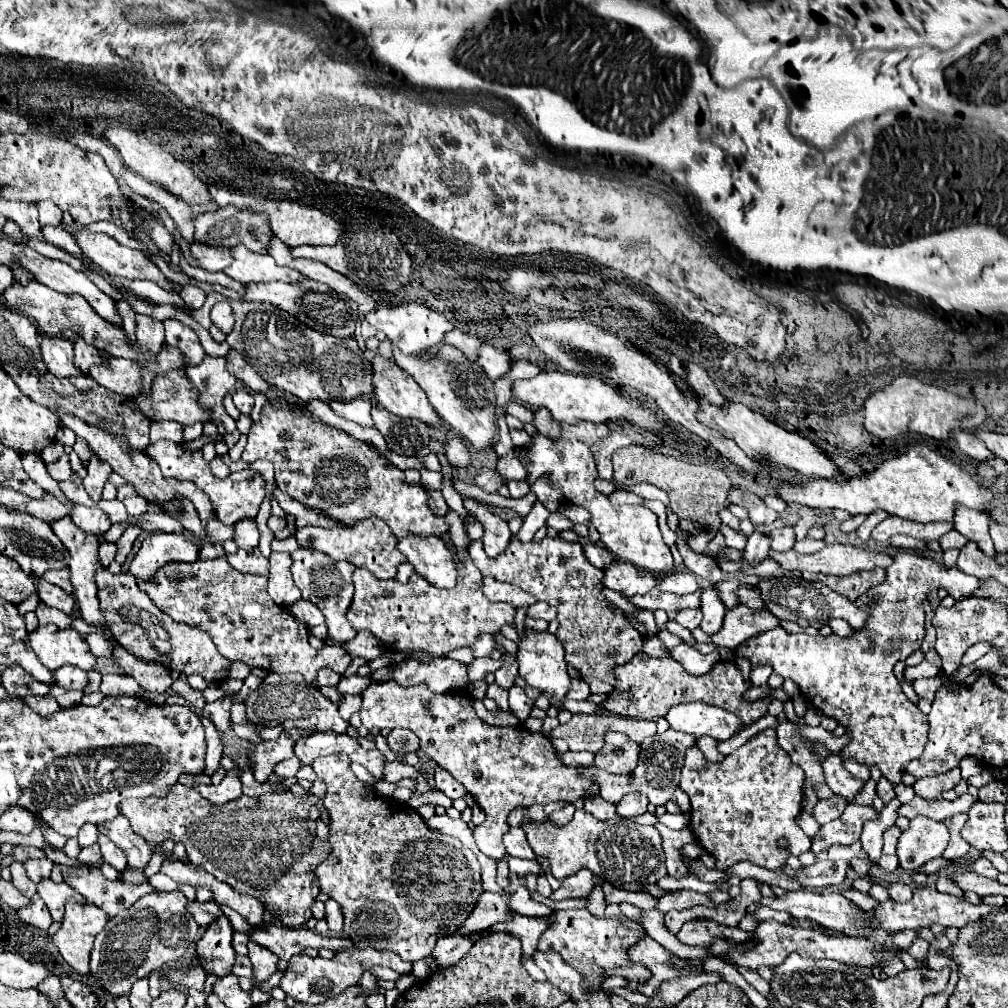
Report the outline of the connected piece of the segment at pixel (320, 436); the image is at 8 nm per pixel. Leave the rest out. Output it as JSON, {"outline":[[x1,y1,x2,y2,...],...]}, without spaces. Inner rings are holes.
{"outline":[[284,397,270,398,262,409,260,421,252,423,252,429,248,433,248,443,242,453,242,461,252,463,256,459,266,459,274,465,276,483,284,493,288,493,292,499,300,501,308,509,320,509,324,515,332,517,338,523,352,525,360,519,366,519,368,515,376,515,388,523,388,527,396,537,402,537,408,533,444,535,448,531,448,525,444,523,444,519,436,517,428,509,426,493,422,485,406,485,402,481,404,473,398,467,386,467,384,461,378,457,378,453,370,451,368,445,350,437,348,433,328,425,320,425,316,421,290,417,288,400]]}

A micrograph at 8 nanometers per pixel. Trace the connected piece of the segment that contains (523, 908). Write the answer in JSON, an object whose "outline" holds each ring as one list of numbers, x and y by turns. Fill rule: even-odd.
{"outline":[[526,886,518,888,518,890,512,895,509,906,510,908,526,916,543,916,549,915,554,910,544,904,533,902,529,897,529,892,526,890]]}

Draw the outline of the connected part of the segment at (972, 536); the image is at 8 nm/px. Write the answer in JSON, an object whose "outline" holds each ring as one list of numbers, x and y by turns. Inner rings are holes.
{"outline":[[958,507,954,515,954,529,960,531,966,539,974,541,986,555,994,557,994,543,988,535,988,515,972,511,968,507]]}

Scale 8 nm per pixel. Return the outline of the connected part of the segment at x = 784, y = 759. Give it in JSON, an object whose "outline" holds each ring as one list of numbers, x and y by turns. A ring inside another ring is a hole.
{"outline":[[774,729,760,731,736,753,728,755,722,763,708,763,696,747,688,749,680,777,680,789,688,793,692,805,688,827,692,829,698,845,716,859,718,871,728,871,740,861,752,861,754,865,780,873,790,855,798,857,800,853,808,851,812,839,796,823,796,817,802,813,802,787,804,771,800,765,792,763,790,755,784,749,778,747],[780,839,786,839,786,847,780,845]]}

